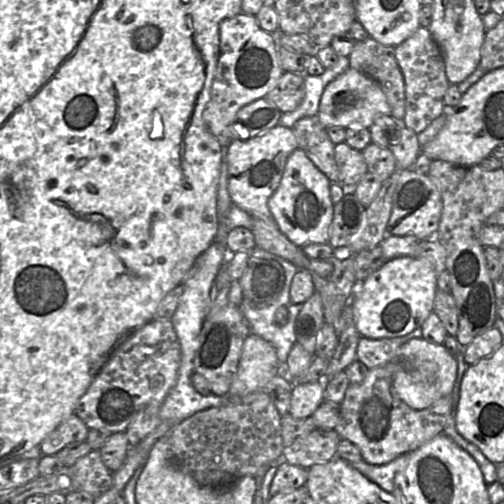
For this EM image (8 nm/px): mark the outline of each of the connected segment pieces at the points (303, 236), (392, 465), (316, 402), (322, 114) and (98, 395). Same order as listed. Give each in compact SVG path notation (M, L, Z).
M297 148L290 154L279 186L268 200L268 208L278 229L297 247L302 248L312 243L328 243L334 207L330 196L330 185L330 180L311 162L303 150Z
M405 454L384 465L372 465L363 459L350 465L381 489L392 493L394 491L395 478L406 468L409 459L410 455Z
M323 382L294 384L288 413L296 419L311 417L323 400Z
M350 67L327 84L321 95L317 113L320 123L327 129L334 126L369 128L380 115L390 115L390 107L380 85Z
M153 319L141 327L122 344L113 358L94 377L86 393L79 399L75 414L89 429L108 431L111 434L124 432L140 409L150 402L160 405L177 380L180 366L180 344L169 319Z

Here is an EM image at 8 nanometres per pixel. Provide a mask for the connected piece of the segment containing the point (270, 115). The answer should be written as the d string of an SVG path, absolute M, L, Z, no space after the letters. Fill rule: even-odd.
M266 97L251 102L239 110L235 122L230 125L230 140L247 140L279 125L281 114Z

